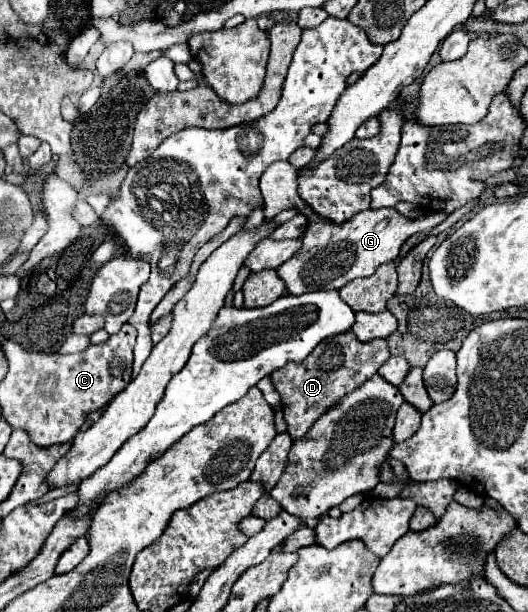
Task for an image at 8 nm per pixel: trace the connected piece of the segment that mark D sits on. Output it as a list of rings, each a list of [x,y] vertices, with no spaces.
[[[345,332],[335,338],[323,340],[305,358],[305,362],[301,364],[291,362],[283,366],[283,370],[275,370],[275,374],[271,374],[271,380],[281,396],[289,436],[293,440],[301,440],[305,432],[319,420],[319,416],[323,416],[345,394],[365,384],[389,356],[391,354],[385,340],[377,338],[371,342],[359,342],[353,332]]]

